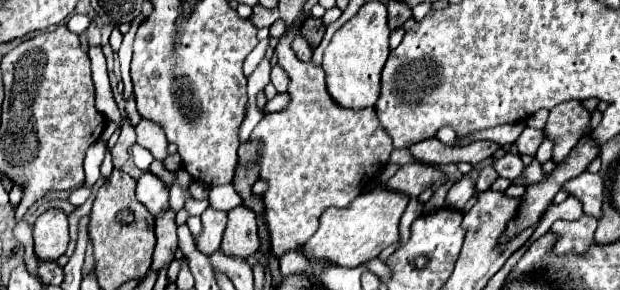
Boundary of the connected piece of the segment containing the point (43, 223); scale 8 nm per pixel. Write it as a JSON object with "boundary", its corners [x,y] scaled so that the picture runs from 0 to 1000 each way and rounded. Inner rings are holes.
{"boundary":[[[76,721],[53,776],[56,872],[69,900],[92,900],[111,838],[108,741],[98,721]]]}

